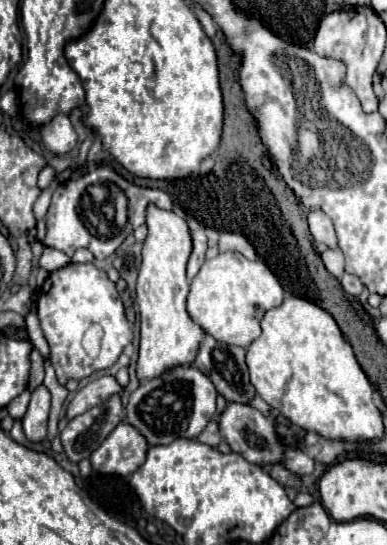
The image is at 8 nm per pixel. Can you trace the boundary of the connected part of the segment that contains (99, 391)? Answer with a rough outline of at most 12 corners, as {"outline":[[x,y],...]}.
{"outline":[[113,376],[89,382],[75,392],[65,418],[103,404],[123,388]]}

